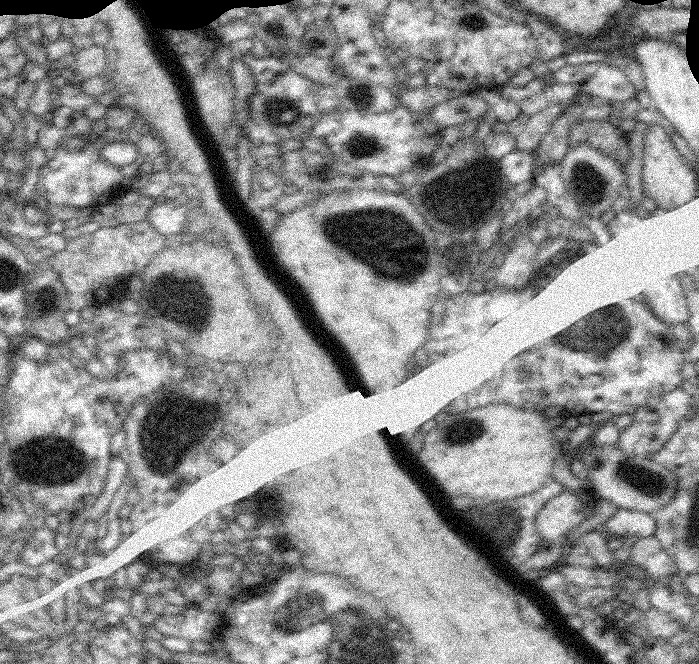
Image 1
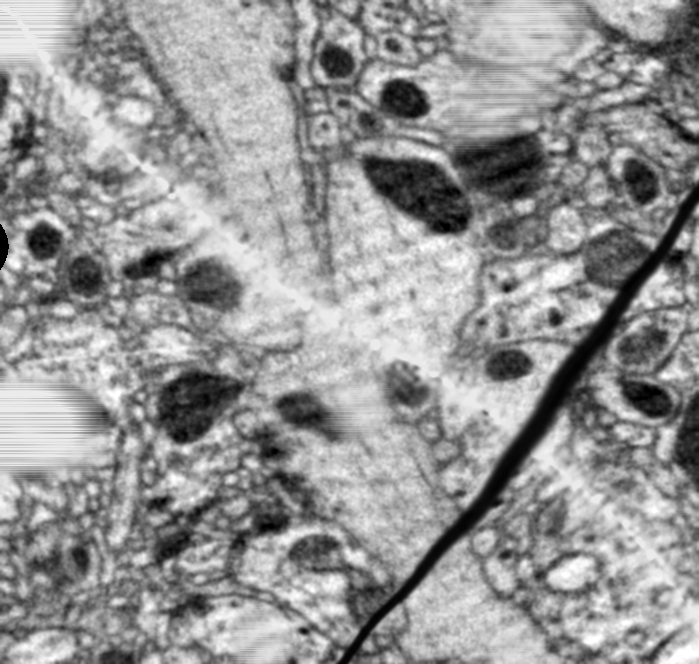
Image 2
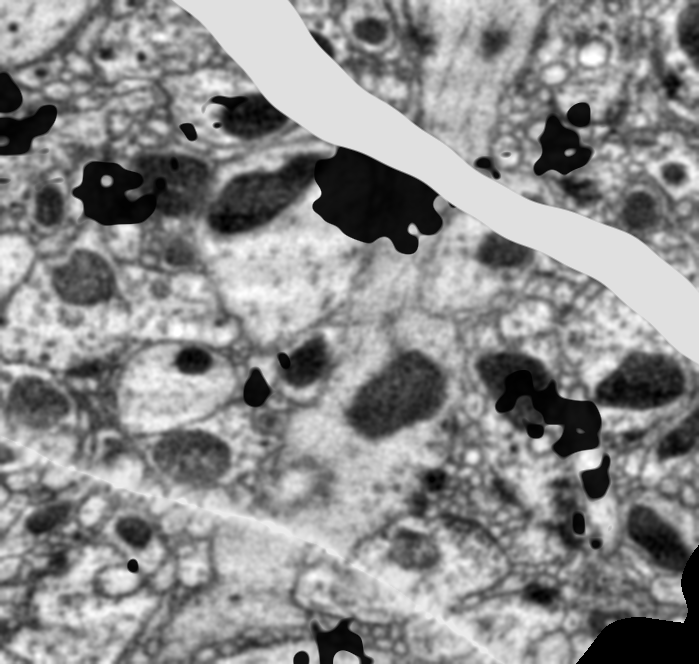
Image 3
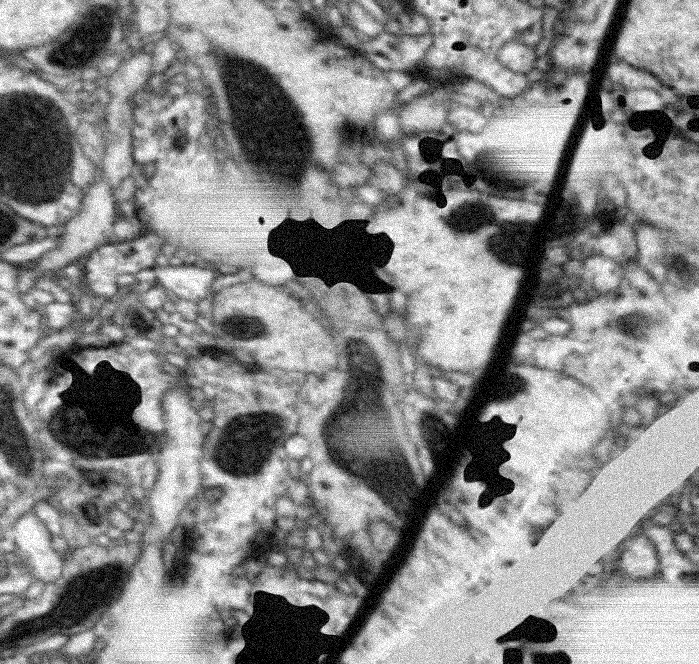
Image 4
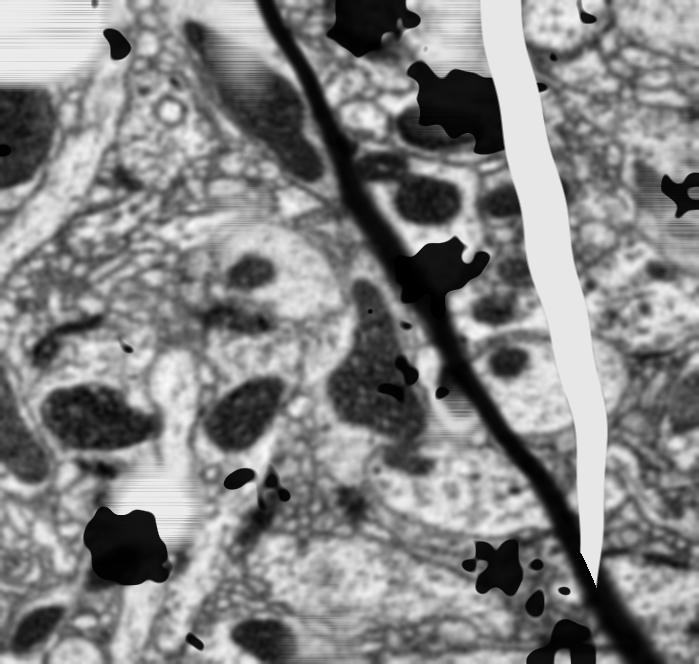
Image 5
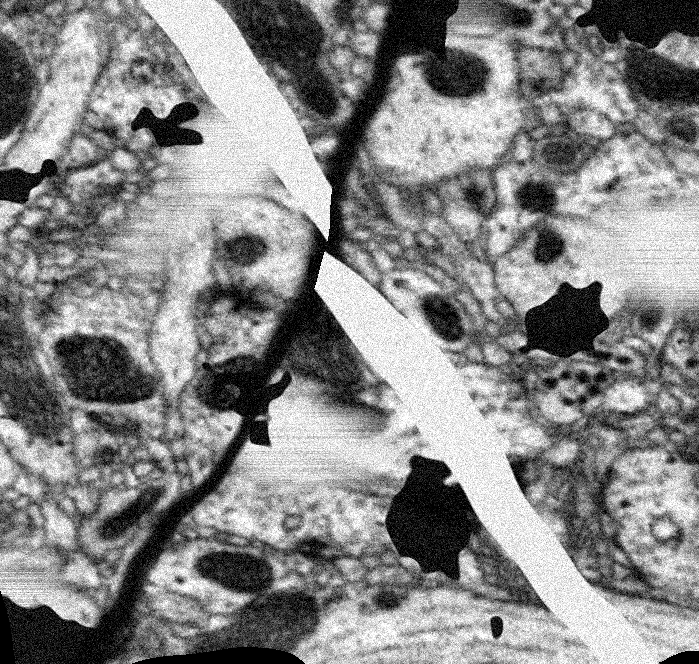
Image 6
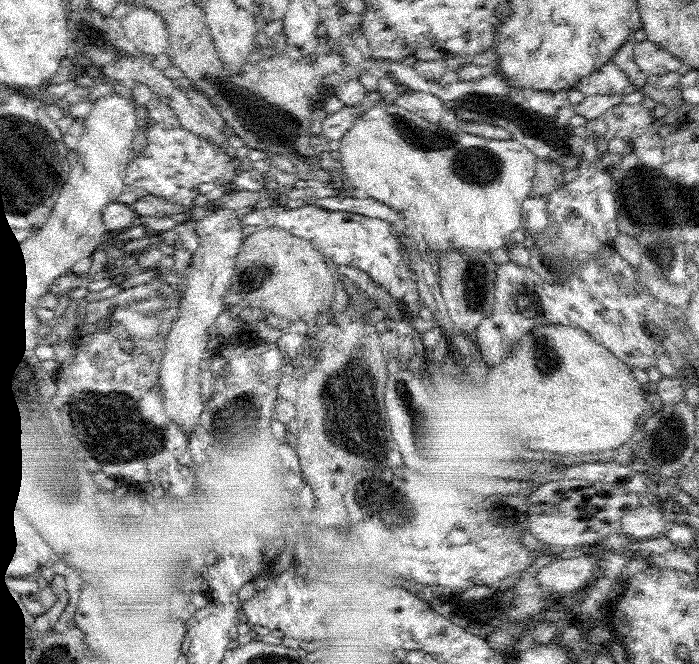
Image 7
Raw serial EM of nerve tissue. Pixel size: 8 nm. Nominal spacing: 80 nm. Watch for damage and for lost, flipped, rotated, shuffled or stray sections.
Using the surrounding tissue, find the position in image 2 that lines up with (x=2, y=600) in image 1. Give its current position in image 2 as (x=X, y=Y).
(x=34, y=560)

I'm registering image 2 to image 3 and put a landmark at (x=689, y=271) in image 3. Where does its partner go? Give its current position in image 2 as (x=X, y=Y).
(x=43, y=342)

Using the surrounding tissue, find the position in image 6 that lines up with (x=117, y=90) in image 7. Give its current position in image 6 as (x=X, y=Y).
(x=85, y=6)

